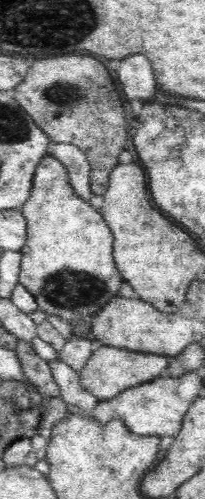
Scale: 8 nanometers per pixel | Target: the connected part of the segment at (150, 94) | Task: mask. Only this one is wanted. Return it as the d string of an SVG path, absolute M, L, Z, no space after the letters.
M129 57L121 63L119 83L125 101L139 99L141 103L155 103L155 77L145 57Z

